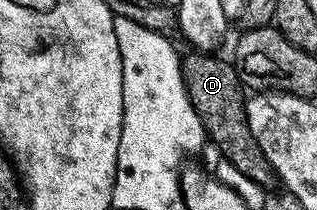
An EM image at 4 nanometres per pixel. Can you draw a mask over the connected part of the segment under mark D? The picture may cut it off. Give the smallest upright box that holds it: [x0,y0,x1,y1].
[181,50,278,190]

